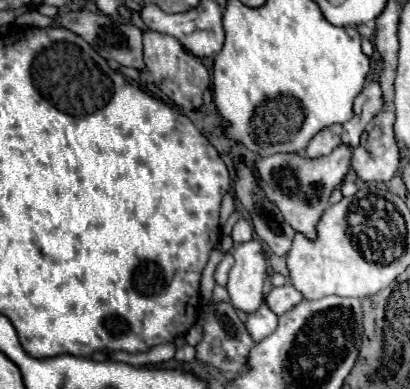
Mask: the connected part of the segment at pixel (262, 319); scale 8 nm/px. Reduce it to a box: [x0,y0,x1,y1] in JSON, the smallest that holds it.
[246,303,278,343]

